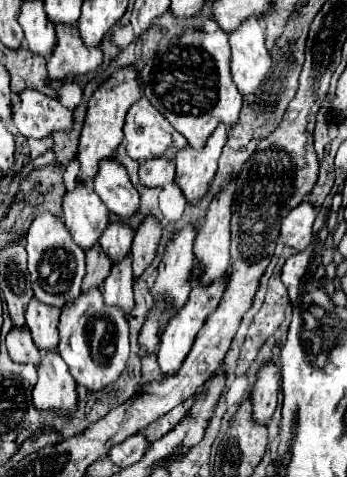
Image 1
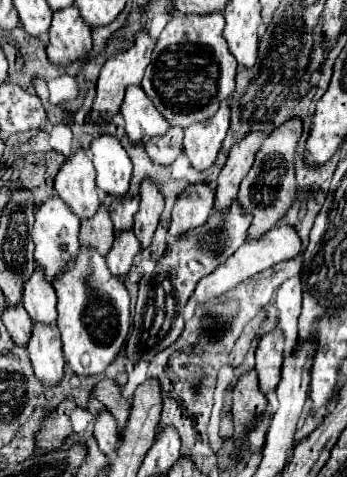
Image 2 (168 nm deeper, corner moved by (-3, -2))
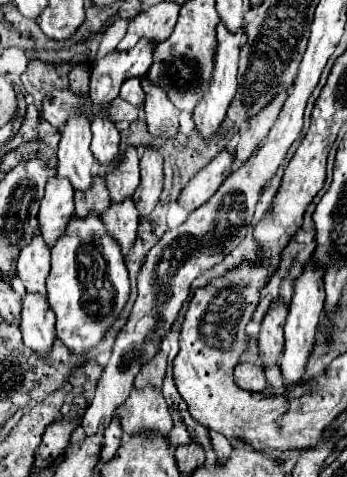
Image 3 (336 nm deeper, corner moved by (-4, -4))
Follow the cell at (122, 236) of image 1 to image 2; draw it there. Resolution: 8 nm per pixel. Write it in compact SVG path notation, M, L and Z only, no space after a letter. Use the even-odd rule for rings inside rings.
M122 199L110 205L110 217L114 223L114 233L124 233L134 229L134 215L138 211L138 199Z

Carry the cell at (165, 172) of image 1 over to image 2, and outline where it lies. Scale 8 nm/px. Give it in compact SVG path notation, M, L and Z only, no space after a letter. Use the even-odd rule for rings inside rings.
M170 127L168 135L164 139L152 139L152 143L146 143L146 153L154 165L170 167L178 155L182 155L182 137L184 131L180 127Z

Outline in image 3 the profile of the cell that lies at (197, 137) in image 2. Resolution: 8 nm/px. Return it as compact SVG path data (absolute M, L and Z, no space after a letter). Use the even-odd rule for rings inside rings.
M219 21L219 25L217 25L217 49L215 49L215 57L213 57L211 83L209 83L209 89L205 91L201 103L197 103L197 107L193 111L193 119L197 123L197 129L201 131L201 135L205 139L209 139L209 135L213 135L217 131L217 127L225 119L225 109L229 107L229 103L235 95L235 89L237 89L237 57L239 57L239 49L241 49L241 43L243 43L243 35L245 35L243 29L231 33L223 25L223 21Z

